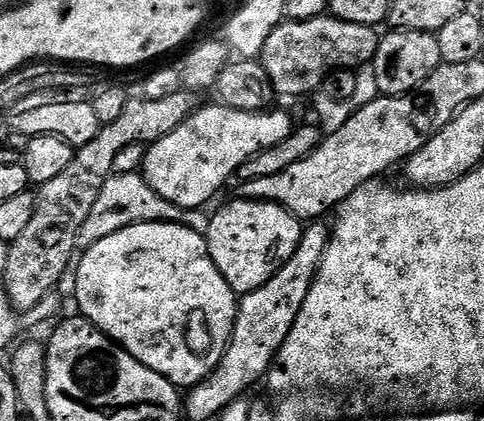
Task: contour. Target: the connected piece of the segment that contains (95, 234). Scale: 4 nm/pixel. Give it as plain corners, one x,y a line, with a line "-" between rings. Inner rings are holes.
112,174
111,178
105,181
101,197
97,197
85,225
81,225
79,247
83,249
92,247
97,241
101,241
101,237
110,237
113,233
138,223
182,223
189,229
205,233
211,224
211,215
203,209
178,207
173,205
173,201
165,201
165,197
161,197
161,193
157,193
149,186
142,174

